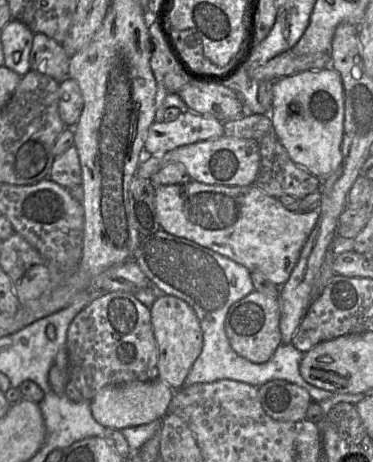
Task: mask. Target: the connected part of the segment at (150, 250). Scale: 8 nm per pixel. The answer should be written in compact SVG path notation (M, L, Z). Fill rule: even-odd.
M163 229L141 237L134 260L152 286L158 288L163 295L172 295L185 301L199 319L203 333L203 347L183 386L229 379L260 387L271 380L284 380L305 389L314 402L321 402L338 394L313 386L302 378L299 370L304 353L292 343L279 345L271 359L265 363L252 363L232 349L225 331L226 316L233 304L254 291L251 272L244 266L191 240L167 233Z

